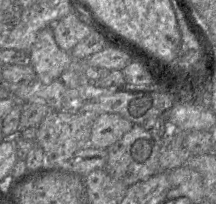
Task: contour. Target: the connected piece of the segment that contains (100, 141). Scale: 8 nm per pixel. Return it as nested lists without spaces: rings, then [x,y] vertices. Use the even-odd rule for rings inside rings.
[[[103,113],[93,119],[89,145],[107,149],[122,138],[133,123],[117,113]]]

